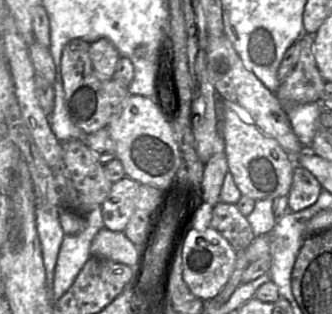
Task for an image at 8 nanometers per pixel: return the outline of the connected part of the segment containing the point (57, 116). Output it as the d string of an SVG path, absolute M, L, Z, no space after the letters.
M56 71L56 89L57 95L54 101L54 111L51 116L52 132L60 142L81 140L86 143L86 135L82 130L77 128L67 116L64 106L64 89L61 71Z

